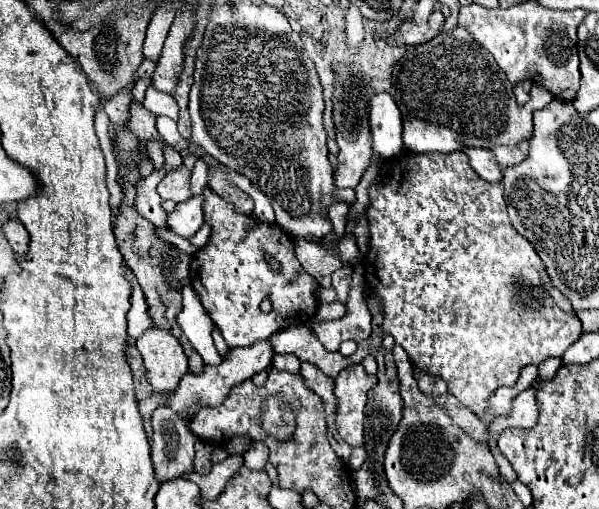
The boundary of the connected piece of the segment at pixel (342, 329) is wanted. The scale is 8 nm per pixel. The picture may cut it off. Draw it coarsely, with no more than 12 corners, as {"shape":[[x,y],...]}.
{"shape":[[353,265],[347,315],[315,323],[327,351],[347,339],[369,339],[371,313],[363,301],[363,267]]}

